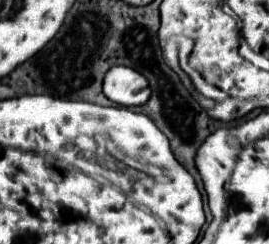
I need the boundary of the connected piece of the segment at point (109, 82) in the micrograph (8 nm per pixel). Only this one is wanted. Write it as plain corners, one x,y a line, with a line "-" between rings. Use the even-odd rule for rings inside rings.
111,67
105,75
103,93
109,101
123,107
139,107
149,99
149,83
131,67

